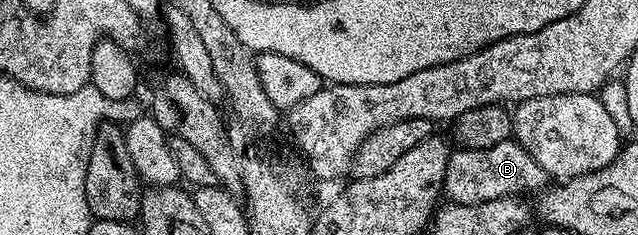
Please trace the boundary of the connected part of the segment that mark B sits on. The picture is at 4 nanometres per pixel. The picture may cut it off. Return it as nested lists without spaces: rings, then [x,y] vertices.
[[[508,141],[489,149],[455,149],[450,152],[444,171],[442,194],[452,203],[484,203],[506,195],[526,196],[526,191],[538,193],[548,186],[549,177],[537,165],[533,156],[521,144]]]

